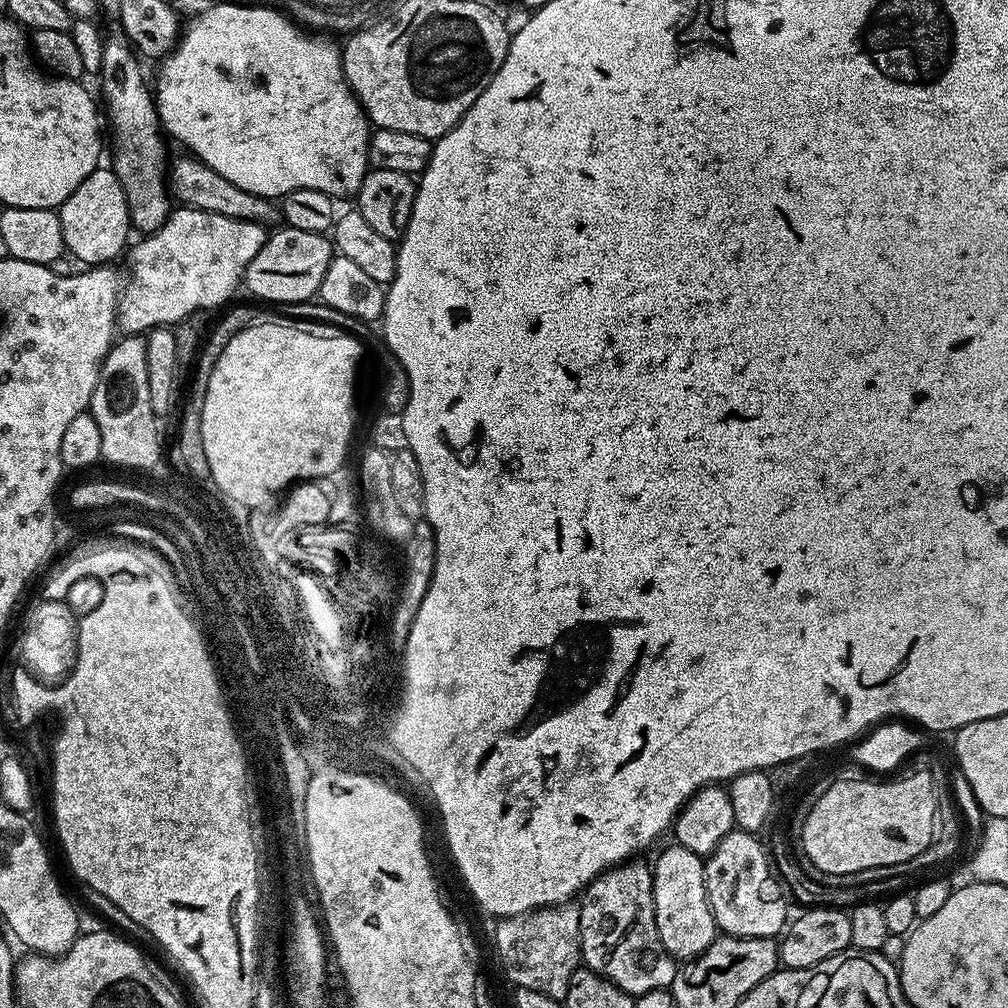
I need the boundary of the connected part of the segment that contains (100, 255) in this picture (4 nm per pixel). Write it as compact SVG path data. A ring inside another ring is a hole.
M97 166L90 175L85 178L78 186L78 190L74 190L74 194L70 194L70 198L66 198L66 202L60 205L58 215L62 222L62 238L67 255L73 256L76 260L81 260L84 266L104 266L119 254L123 253L129 247L128 232L130 233L130 221L128 219L128 203L126 202L126 194L122 190L122 186L118 182L115 172L108 166Z

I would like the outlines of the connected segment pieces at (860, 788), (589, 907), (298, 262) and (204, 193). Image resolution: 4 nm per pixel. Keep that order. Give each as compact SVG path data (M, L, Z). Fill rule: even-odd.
M912 770L909 773L909 776L904 776L901 780L884 780L881 784L876 780L837 779L835 784L830 786L830 790L826 791L826 794L815 803L814 808L810 810L809 816L805 818L804 824L801 825L801 842L804 847L804 854L810 856L811 862L814 862L814 865L818 866L818 869L824 870L828 874L836 875L852 874L854 871L876 866L892 866L894 863L908 862L916 854L921 854L930 846L934 839L934 833L938 828L934 782L931 780L931 774L928 770Z
M633 858L623 864L616 865L615 868L607 868L601 876L596 876L589 882L588 887L584 889L578 900L580 905L580 955L582 957L583 967L590 969L592 972L597 972L599 976L606 978L610 982L614 982L614 986L618 986L624 992L629 992L633 998L646 994L646 990L671 989L678 967L674 957L662 946L662 938L658 938L658 922L654 914L652 870L647 863L644 865L642 861L643 859Z
M287 226L277 227L275 231L244 271L243 287L248 287L257 296L257 301L273 300L276 306L311 301L319 293L322 278L326 278L326 270L334 255L331 239L322 232L294 230Z
M183 154L171 161L170 164L170 192L173 197L176 196L181 205L198 210L206 210L214 214L226 214L226 218L238 218L239 220L249 220L258 222L265 226L272 226L278 220L278 208L276 208L271 199L267 196L250 194L250 190L242 190L242 186L234 186L234 182L226 182L218 170L210 170L200 160L191 155Z

